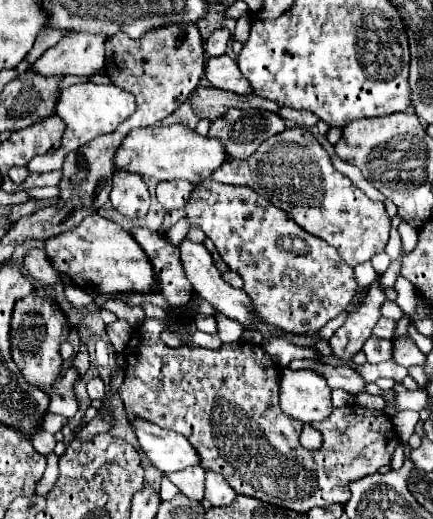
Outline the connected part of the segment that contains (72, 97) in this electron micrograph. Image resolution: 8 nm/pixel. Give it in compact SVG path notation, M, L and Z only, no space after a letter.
M83 82L69 86L61 92L59 102L55 106L55 114L65 122L65 132L61 138L61 148L55 150L49 156L37 156L27 164L29 172L43 174L51 170L61 170L63 160L69 152L77 150L79 146L87 144L89 140L101 136L101 134L111 134L123 120L127 120L135 112L135 98L129 92L123 92L121 88L115 88L113 84L109 86L99 86L93 82Z

